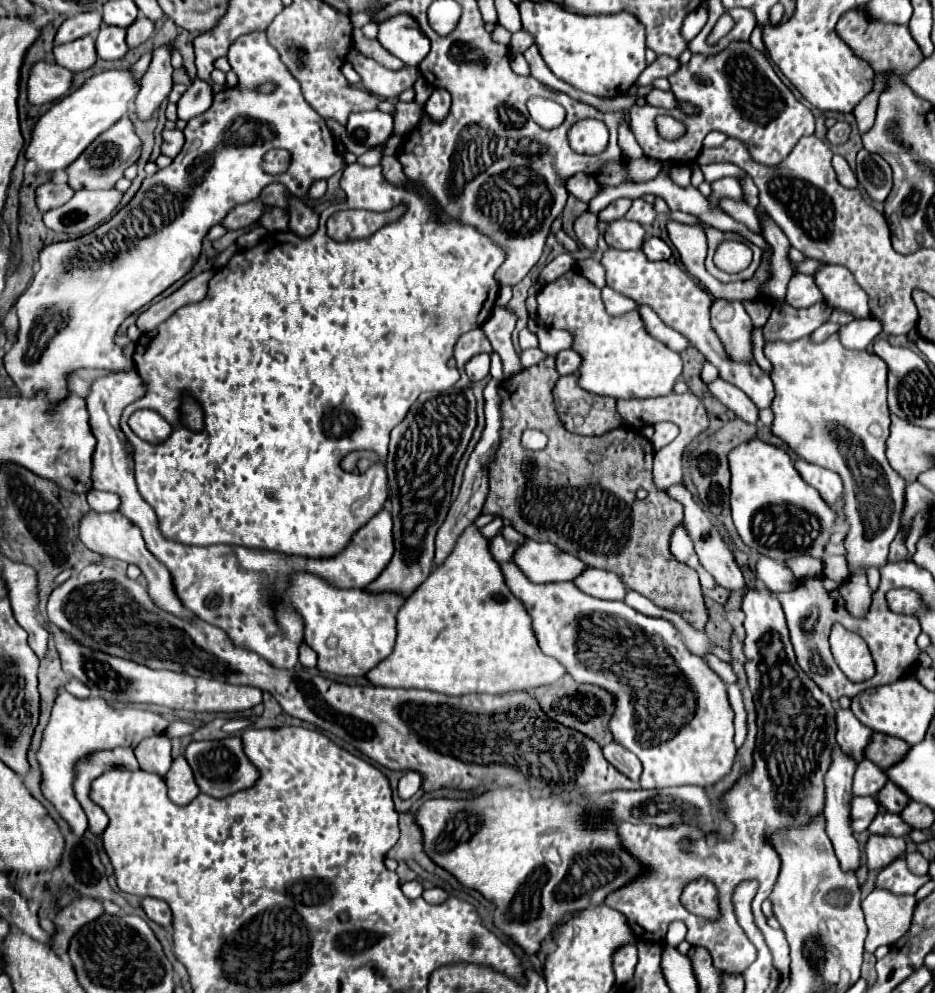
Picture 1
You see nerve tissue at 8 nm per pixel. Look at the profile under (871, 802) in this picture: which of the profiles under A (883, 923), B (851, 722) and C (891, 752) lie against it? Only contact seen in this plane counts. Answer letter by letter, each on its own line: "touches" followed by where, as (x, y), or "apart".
A: apart
B: apart
C: apart

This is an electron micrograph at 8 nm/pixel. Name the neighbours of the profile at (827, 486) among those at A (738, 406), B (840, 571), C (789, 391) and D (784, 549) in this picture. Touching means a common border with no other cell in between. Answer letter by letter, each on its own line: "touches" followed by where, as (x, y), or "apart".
A: apart
B: apart
C: touches (827, 469)
D: touches (812, 486)

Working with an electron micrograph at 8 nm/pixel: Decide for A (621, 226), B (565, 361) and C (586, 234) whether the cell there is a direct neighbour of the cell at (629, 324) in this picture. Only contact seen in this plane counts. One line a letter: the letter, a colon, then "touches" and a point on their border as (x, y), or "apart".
A: apart
B: touches (581, 358)
C: apart

